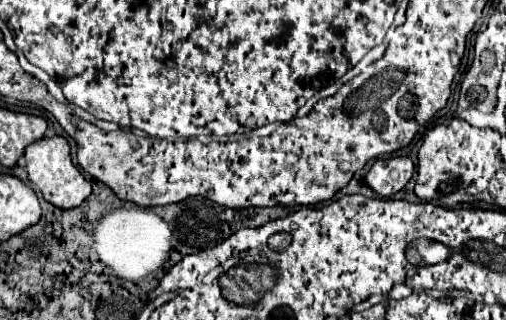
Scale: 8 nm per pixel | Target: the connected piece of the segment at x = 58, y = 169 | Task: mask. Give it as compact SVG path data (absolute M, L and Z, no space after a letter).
M53 135L53 137L45 137L41 141L31 143L25 149L25 159L27 159L29 181L35 187L39 187L39 191L43 193L43 199L47 203L61 207L61 209L73 209L73 207L79 207L91 195L91 183L71 163L69 143L67 143L65 137Z

